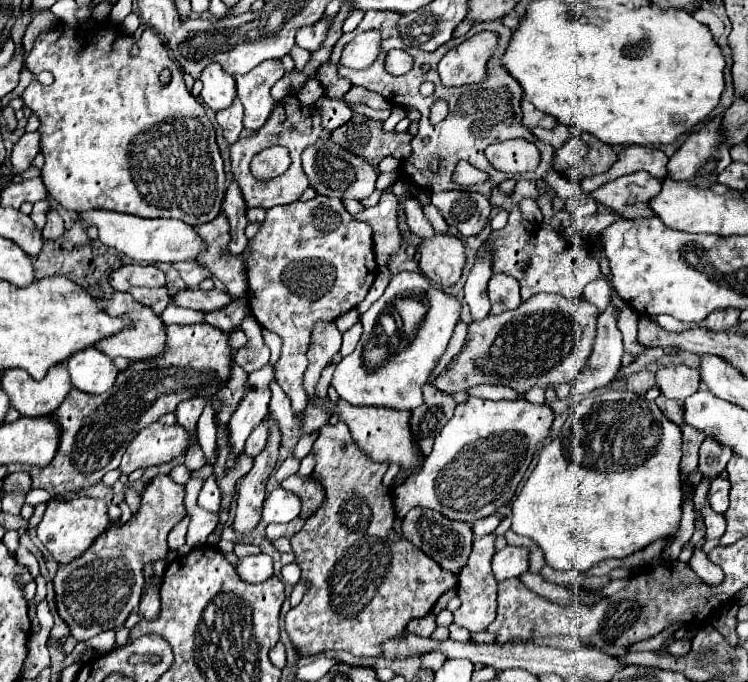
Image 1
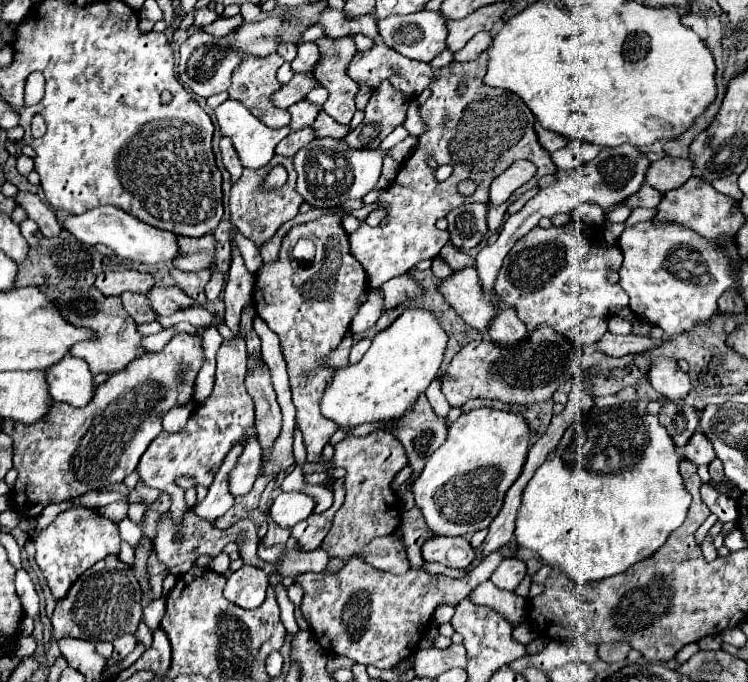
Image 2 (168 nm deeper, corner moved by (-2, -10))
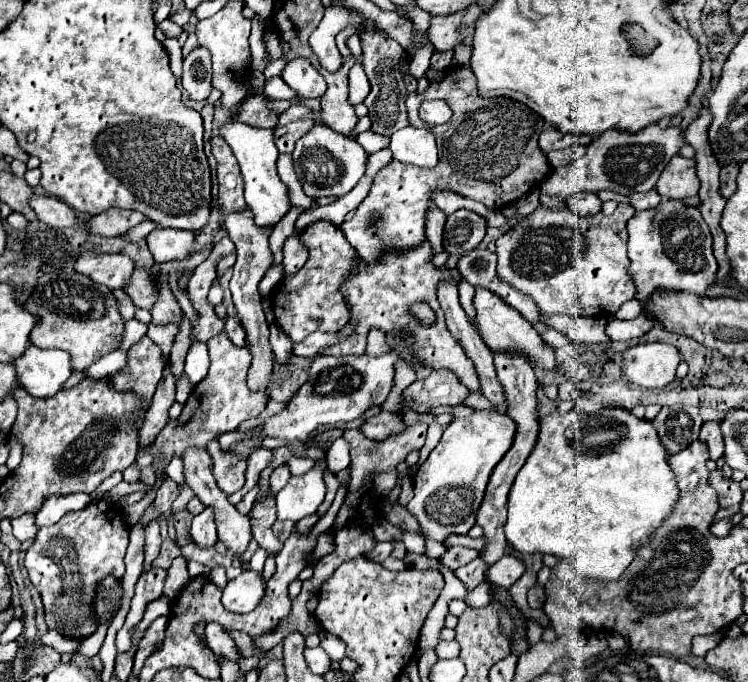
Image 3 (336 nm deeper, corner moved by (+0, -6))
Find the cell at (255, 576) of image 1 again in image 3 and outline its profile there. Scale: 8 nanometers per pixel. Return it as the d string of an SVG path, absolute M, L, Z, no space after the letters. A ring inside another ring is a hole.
M244 570L238 578L230 580L222 592L222 606L234 614L252 612L264 596L262 576L254 570Z

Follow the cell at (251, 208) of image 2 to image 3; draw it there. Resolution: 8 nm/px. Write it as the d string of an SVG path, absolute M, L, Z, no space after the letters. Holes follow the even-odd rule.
M240 210L240 212L228 214L224 220L224 228L226 228L230 240L236 244L236 254L238 254L238 260L234 264L234 274L230 280L230 290L232 290L236 312L242 320L244 330L246 330L248 350L254 356L252 366L248 370L248 388L250 390L266 390L266 382L270 380L270 374L272 374L272 348L268 342L268 324L266 324L264 310L260 304L262 296L258 292L258 284L260 284L262 276L266 274L266 270L272 266L272 252L268 248L270 232L264 228L258 228L254 224L250 210Z

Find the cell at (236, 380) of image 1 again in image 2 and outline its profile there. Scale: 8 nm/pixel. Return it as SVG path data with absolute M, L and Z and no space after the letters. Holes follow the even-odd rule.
M242 338L224 340L216 360L218 360L216 382L208 402L194 408L184 430L176 434L160 432L152 440L148 450L142 454L140 464L136 468L136 472L140 474L140 480L146 486L164 490L172 496L172 512L176 512L176 522L188 510L184 502L184 490L176 484L176 478L192 476L197 484L208 488L226 452L232 448L234 442L238 442L244 436L246 428L252 426L254 422L254 402L250 402L250 396L246 394L246 386L244 386L246 360L248 360L246 342Z

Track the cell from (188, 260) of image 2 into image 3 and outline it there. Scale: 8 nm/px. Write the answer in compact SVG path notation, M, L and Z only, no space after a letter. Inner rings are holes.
M156 228L148 234L148 250L154 262L168 262L168 260L184 260L190 254L190 246L194 242L194 234L186 230L172 230L172 228Z

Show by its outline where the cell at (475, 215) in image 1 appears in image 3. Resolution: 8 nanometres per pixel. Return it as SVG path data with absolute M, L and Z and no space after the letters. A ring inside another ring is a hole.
M456 210L448 216L444 228L444 250L464 256L472 252L486 234L486 220L472 210Z

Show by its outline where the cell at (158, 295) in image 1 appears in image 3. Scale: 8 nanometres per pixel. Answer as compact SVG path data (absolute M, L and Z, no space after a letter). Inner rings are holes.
M114 290L112 292L118 300L118 306L120 306L120 316L124 318L124 320L132 320L134 318L134 310L136 310L136 306L132 304L132 300L128 298L128 294L124 292L124 290Z

